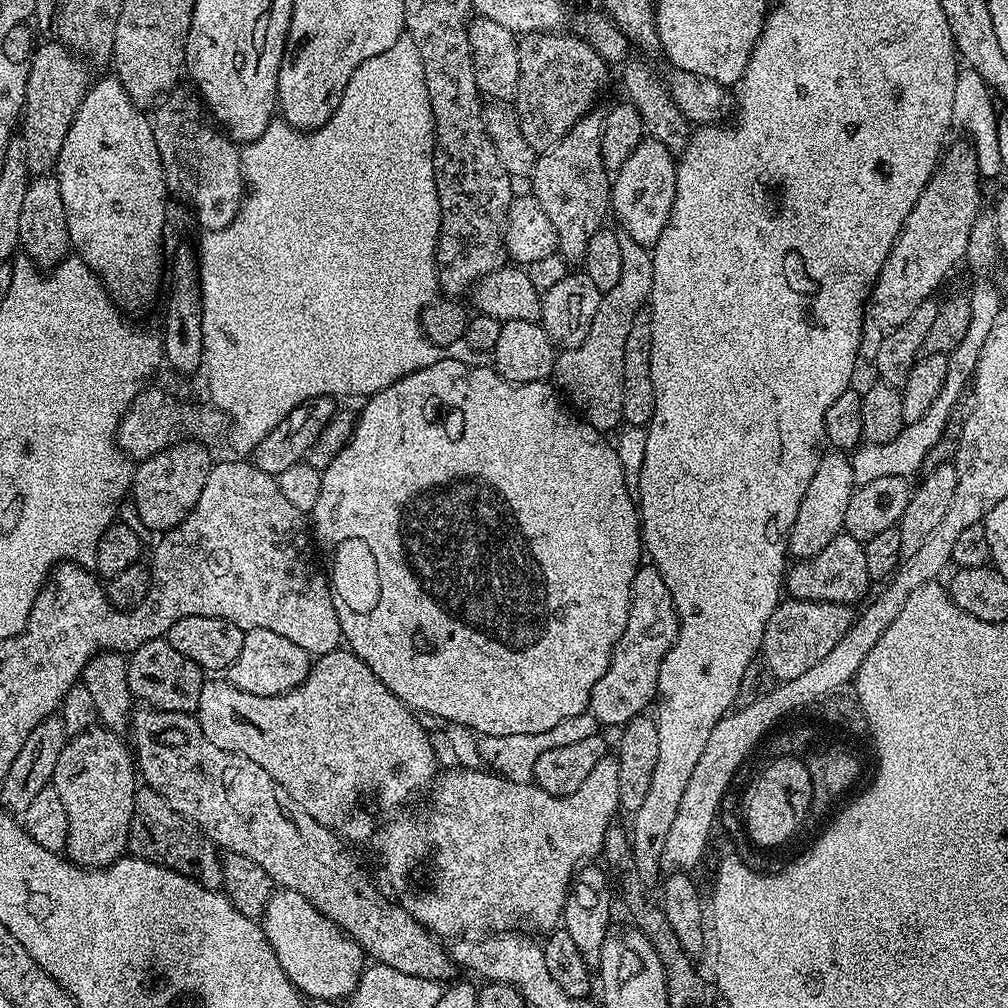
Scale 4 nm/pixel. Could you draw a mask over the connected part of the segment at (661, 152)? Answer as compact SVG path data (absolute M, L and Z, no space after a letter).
M645 135L638 146L622 162L620 169L610 180L610 208L620 219L623 233L643 248L651 249L662 238L676 197L677 157L662 142L650 135Z

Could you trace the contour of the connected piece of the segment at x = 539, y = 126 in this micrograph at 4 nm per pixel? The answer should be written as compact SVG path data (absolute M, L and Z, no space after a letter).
M564 30L533 32L519 41L520 69L518 70L518 94L514 101L516 117L522 126L522 135L536 153L548 152L586 113L593 111L596 95L608 80L610 64L596 53L596 49L579 35L567 36Z

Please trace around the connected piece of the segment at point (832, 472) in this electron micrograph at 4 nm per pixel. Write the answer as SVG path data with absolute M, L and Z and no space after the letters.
M832 450L829 453L829 456L828 453L821 455L818 470L814 470L814 478L810 478L810 486L806 486L802 506L798 506L798 518L794 518L794 526L790 526L788 551L796 560L818 554L818 550L830 546L830 542L844 532L846 506L850 506L850 498L858 481L851 459L843 451Z

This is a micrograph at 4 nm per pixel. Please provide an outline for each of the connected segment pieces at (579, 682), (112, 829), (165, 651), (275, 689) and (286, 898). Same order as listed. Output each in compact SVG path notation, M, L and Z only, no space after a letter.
M454 360L434 362L422 370L407 373L390 386L373 391L365 400L368 401L365 402L364 409L356 416L356 429L352 431L352 436L346 442L346 446L337 454L334 462L330 462L330 466L326 466L321 471L318 502L314 502L310 513L310 524L319 543L321 540L322 543L329 544L332 548L341 548L341 552L336 556L337 562L340 563L336 568L336 576L340 580L333 579L331 586L332 601L336 607L336 617L340 623L343 643L355 656L362 658L362 662L366 662L370 666L370 670L374 670L376 677L409 708L420 714L429 712L432 716L441 716L442 719L449 720L452 724L465 724L466 727L473 728L480 736L552 732L554 726L558 726L558 722L566 722L566 718L572 718L574 714L589 711L594 686L598 682L598 678L602 678L602 674L606 674L608 664L612 660L614 646L618 642L622 630L626 630L626 618L632 601L631 580L642 563L642 525L638 504L634 499L634 492L628 479L624 477L624 471L620 469L620 456L610 440L608 444L609 437L605 433L599 432L594 426L587 424L575 411L570 410L569 405L562 399L561 393L551 383L515 384L505 380L495 367L479 368Z
M93 726L71 737L64 745L62 754L58 754L58 766L54 766L51 787L62 794L62 806L66 806L70 822L66 856L74 864L107 868L121 859L128 847L128 833L131 830L134 798L138 787L138 768L129 745L127 748L120 739L117 733L103 726Z
M167 638L146 642L127 657L127 662L130 690L137 701L163 712L195 713L206 673L186 654L178 654Z
M249 628L244 634L242 650L232 663L230 683L238 690L246 690L246 694L276 696L304 683L309 667L309 654L302 646L298 646L298 642L292 642L282 634L274 634L274 630Z
M277 889L260 920L279 965L297 989L317 1000L339 1001L356 991L364 969L364 951L297 891Z

